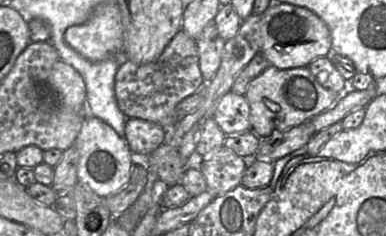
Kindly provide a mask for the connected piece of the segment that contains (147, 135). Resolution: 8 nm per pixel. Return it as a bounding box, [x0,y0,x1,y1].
[124,118,165,155]

